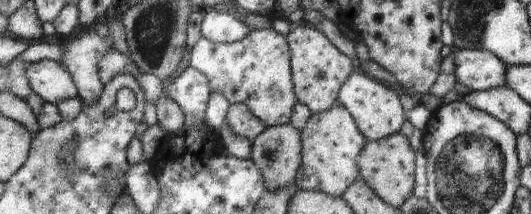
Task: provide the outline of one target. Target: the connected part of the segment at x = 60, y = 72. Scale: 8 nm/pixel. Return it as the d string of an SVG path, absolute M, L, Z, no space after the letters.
M44 60L32 62L28 67L35 93L46 103L60 105L62 101L79 98L79 85L63 62Z

